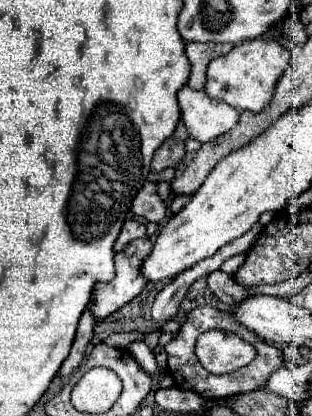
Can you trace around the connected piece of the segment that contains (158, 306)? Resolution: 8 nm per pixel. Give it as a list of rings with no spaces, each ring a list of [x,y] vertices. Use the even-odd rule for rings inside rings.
[[[256,224],[252,230],[248,230],[248,234],[244,234],[244,238],[238,238],[236,242],[230,242],[228,246],[222,246],[212,258],[206,258],[206,260],[198,262],[196,266],[184,270],[168,286],[164,286],[162,292],[156,296],[156,300],[152,304],[152,318],[158,324],[158,328],[162,328],[168,320],[174,318],[186,290],[190,288],[190,284],[196,278],[206,276],[212,270],[218,270],[222,266],[222,262],[228,260],[234,254],[246,254],[250,250],[252,242],[258,238],[258,234],[260,234],[260,224]]]

